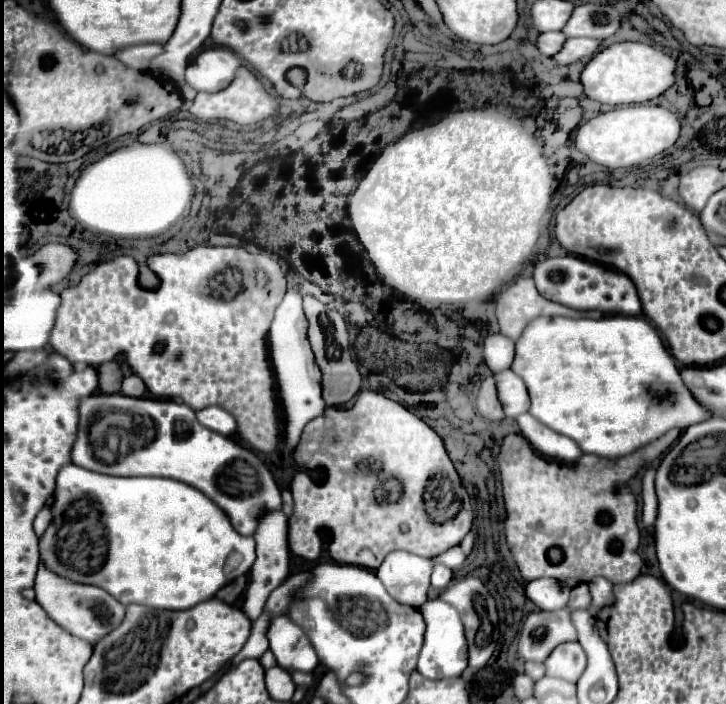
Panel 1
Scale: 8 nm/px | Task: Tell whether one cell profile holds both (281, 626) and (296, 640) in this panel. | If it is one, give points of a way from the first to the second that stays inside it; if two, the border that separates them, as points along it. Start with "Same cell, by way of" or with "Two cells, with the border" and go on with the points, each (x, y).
Same cell, by way of (289, 634)

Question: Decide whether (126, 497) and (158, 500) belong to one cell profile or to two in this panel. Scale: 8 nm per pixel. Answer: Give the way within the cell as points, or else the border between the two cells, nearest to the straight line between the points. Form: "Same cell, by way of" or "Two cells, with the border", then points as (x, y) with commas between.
Same cell, by way of (149, 491)

